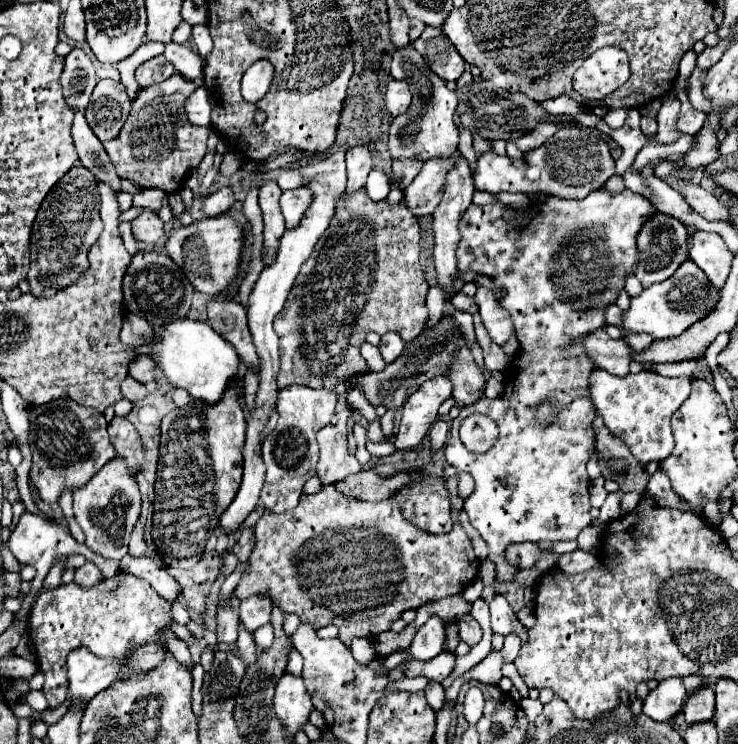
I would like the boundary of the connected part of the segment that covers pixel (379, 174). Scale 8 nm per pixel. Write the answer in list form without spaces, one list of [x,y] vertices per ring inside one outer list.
[[[371,171],[367,185],[365,185],[365,191],[373,201],[383,201],[391,191],[389,175],[383,173],[383,171]]]

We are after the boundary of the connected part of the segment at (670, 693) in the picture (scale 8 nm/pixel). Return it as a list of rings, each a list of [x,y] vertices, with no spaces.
[[[663,679],[643,701],[643,713],[655,721],[673,721],[683,707],[685,695],[687,693],[681,679]]]

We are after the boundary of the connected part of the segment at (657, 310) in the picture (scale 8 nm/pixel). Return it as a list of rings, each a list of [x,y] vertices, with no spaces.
[[[685,261],[665,283],[655,283],[653,287],[647,287],[641,291],[641,295],[631,297],[631,305],[627,311],[623,311],[623,329],[633,333],[647,333],[653,339],[669,339],[673,335],[681,335],[681,331],[687,331],[693,323],[703,319],[717,301],[717,289],[713,289],[701,273],[701,269],[693,261]]]

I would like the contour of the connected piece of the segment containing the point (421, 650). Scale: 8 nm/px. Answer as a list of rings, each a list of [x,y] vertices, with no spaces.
[[[431,615],[423,627],[417,629],[411,641],[411,655],[421,661],[429,661],[443,651],[445,629],[443,621],[437,615]]]

